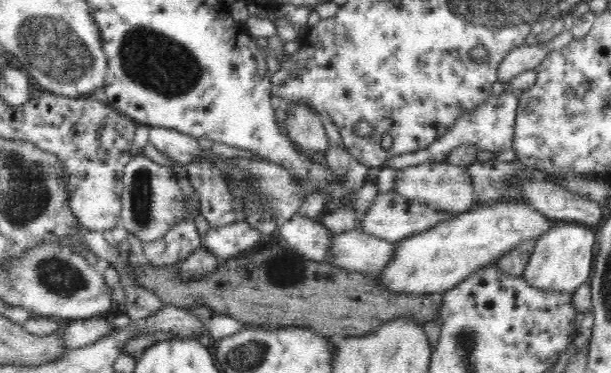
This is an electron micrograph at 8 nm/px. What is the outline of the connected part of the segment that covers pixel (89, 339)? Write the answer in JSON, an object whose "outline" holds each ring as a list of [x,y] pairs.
{"outline":[[[114,313],[105,316],[92,317],[84,320],[72,320],[63,330],[63,338],[66,344],[66,353],[85,347],[89,343],[95,343],[112,328]]]}

